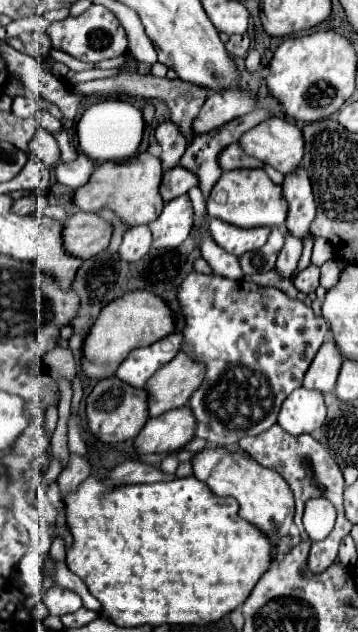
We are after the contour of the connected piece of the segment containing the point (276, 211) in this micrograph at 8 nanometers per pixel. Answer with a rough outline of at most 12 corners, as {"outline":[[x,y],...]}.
{"outline":[[264,169],[224,171],[210,217],[242,229],[282,227],[282,187]]}

